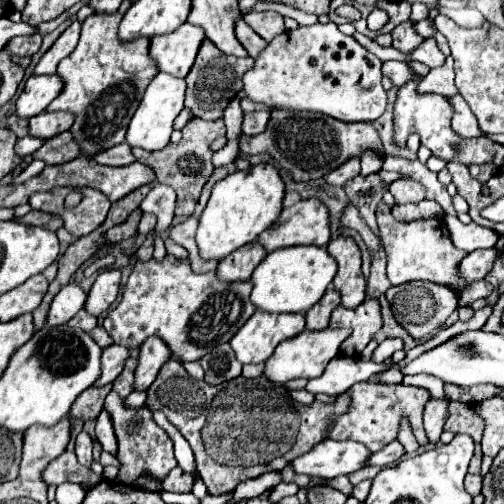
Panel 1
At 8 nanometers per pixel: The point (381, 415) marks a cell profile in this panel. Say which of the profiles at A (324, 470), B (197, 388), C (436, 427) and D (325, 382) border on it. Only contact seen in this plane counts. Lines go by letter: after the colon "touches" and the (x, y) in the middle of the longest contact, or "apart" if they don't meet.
A: touches (352, 440)
B: touches (335, 416)
C: touches (422, 420)
D: touches (361, 380)

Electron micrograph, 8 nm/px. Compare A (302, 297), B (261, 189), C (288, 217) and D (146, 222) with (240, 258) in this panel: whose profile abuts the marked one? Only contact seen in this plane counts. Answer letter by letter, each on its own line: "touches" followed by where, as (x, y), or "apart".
A: touches (257, 265)
B: touches (237, 249)
C: touches (262, 247)
D: apart

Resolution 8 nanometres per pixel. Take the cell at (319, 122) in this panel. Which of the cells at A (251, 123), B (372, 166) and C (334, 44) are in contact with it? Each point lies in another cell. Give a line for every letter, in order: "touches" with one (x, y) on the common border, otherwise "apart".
A: touches (263, 130)
B: touches (372, 152)
C: touches (320, 113)

